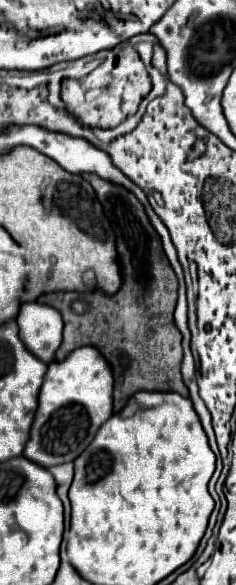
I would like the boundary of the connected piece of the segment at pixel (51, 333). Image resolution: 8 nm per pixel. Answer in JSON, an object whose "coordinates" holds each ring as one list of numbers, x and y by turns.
{"coordinates":[[22,303,16,323,26,349,44,363,50,363,62,341,62,315,50,305]]}

